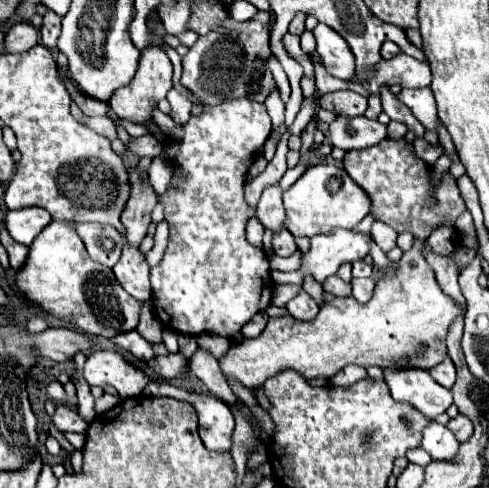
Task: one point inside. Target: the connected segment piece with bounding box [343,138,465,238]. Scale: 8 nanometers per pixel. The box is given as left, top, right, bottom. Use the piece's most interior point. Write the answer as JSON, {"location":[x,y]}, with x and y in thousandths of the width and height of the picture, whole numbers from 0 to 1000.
{"location":[816,377]}

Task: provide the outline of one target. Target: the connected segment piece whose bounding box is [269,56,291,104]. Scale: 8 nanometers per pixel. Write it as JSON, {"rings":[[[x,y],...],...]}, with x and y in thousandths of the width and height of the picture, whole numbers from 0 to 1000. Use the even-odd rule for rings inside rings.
{"rings":[[[562,115],[554,119],[550,135],[554,135],[554,143],[558,143],[558,160],[569,176],[571,193],[575,193],[575,205],[587,213],[587,205],[591,205],[591,197],[595,197],[589,158]]]}

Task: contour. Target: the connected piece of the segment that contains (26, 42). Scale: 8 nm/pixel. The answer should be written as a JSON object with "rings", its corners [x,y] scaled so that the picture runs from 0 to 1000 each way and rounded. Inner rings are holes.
{"rings":[[[35,45],[14,66],[14,109],[41,111],[80,90],[76,57],[59,45]]]}

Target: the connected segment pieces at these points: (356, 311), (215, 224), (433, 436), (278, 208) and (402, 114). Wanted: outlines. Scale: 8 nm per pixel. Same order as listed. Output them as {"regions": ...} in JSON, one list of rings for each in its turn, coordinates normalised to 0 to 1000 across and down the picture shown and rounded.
{"regions":[[[[849,492],[840,512],[832,512],[824,520],[824,529],[816,533],[816,549],[800,561],[787,561],[775,574],[767,602],[751,623],[734,623],[722,607],[710,607],[710,611],[681,611],[677,619],[661,619],[648,652],[632,656],[632,660],[611,660],[611,656],[595,652],[591,643],[550,652],[550,660],[546,660],[538,684],[530,684],[530,693],[509,693],[509,697],[497,697],[497,701],[472,709],[464,730],[456,738],[448,738],[456,766],[497,783],[505,795],[526,795],[546,775],[554,775],[566,762],[587,758],[587,754],[603,754],[607,762],[616,762],[628,775],[677,775],[697,754],[706,754],[714,746],[730,746],[742,754],[771,750],[779,758],[787,758],[787,754],[800,754],[800,758],[836,758],[836,754],[881,758],[885,750],[894,750],[898,742],[906,742],[914,734],[910,689],[918,680],[918,668],[930,660],[930,652],[947,648],[951,635],[922,607],[914,607],[902,594],[902,586],[890,570],[890,557],[869,537],[865,508],[869,508],[869,496]]],[[[489,201],[460,205],[444,217],[419,217],[407,238],[391,238],[387,250],[374,254],[370,283],[337,287],[337,295],[358,307],[354,344],[370,352],[370,365],[354,365],[346,385],[325,402],[325,418],[333,418],[337,451],[346,459],[346,504],[333,533],[309,549],[313,631],[337,672],[382,689],[431,680],[476,693],[526,639],[538,639],[554,623],[550,533],[534,508],[521,508],[501,492],[505,455],[526,443],[526,430],[513,426],[497,402],[509,340],[550,275],[554,242],[542,213]]],[[[877,861],[873,877],[865,881],[861,914],[881,930],[885,943],[914,943],[930,934],[939,906],[914,873],[898,869],[894,861]]],[[[550,381],[550,385],[542,385],[542,393],[526,418],[530,455],[558,480],[583,467],[583,426],[579,426],[575,398],[579,393],[571,381]]],[[[783,176],[779,184],[779,209],[783,209],[783,230],[800,242],[800,246],[812,246],[812,250],[824,250],[836,266],[849,270],[853,283],[865,283],[869,266],[865,266],[865,254],[840,234],[840,225],[832,217],[824,217],[800,189],[791,176]]]]}

